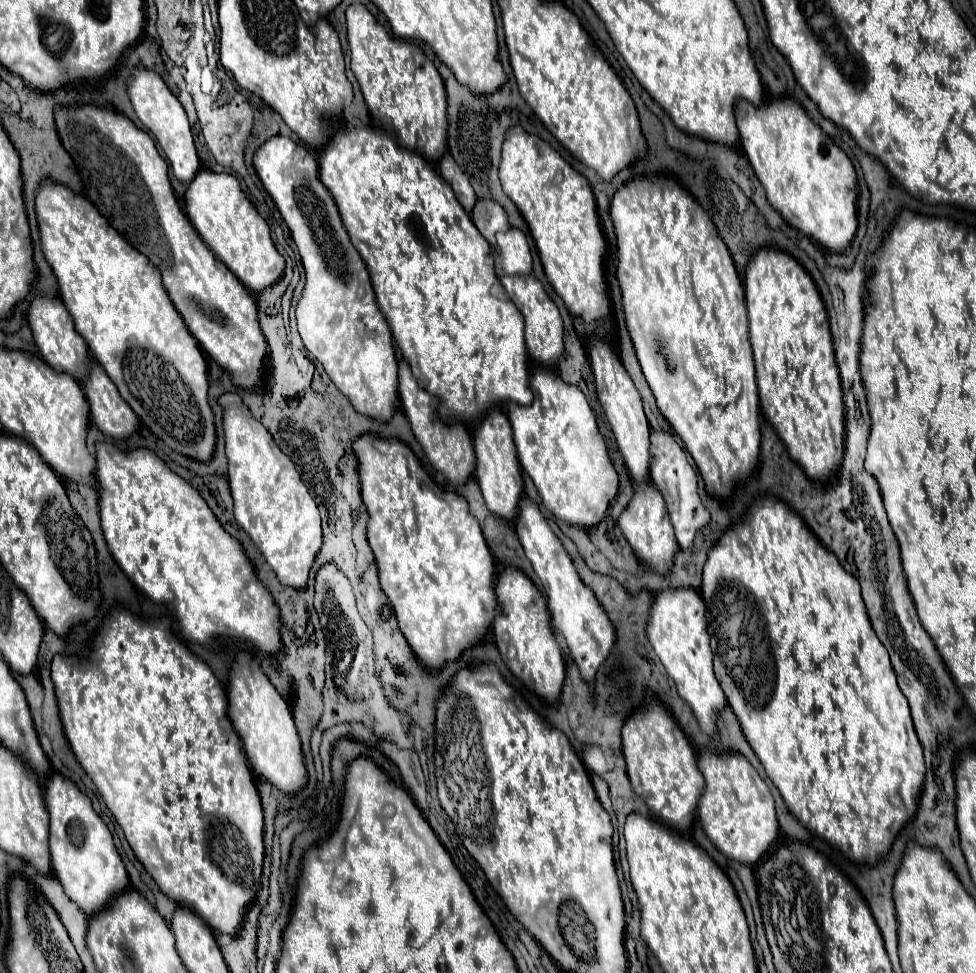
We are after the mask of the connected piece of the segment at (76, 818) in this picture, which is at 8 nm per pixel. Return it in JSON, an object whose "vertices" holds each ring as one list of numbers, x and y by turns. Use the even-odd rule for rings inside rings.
{"vertices":[[53,772,45,788,45,804,51,816,51,862,55,878,63,884,67,896,79,904,79,908,91,916,99,912,115,894,119,894,127,882,125,864,115,848,113,836,107,824,97,816,91,800,65,776],[77,826,77,842,73,830]]}

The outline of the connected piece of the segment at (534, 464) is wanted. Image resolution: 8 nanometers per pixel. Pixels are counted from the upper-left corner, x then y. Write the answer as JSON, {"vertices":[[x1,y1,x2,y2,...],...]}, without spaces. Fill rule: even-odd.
{"vertices":[[537,370,529,382,535,396,533,402,529,406,509,406,519,462,531,476,543,506,555,518,571,526,595,528,605,518,609,502,619,490,619,480,593,410,583,392,577,386,565,384,553,370]]}

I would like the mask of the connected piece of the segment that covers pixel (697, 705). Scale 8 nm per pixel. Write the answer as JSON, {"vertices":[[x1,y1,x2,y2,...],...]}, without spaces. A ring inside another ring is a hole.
{"vertices":[[693,588,659,592,651,606,647,636,663,668,673,678,679,696,691,706,699,728,709,736,717,736,717,716,725,708,727,700,713,672,713,652,709,646,705,604,699,592]]}

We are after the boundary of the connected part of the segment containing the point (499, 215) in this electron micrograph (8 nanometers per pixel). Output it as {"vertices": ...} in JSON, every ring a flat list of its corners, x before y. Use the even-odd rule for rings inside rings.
{"vertices":[[477,200,471,218,473,218,473,224,477,226,477,230,491,244,495,244,495,232,509,228,509,222,507,222,503,208,493,200]]}

